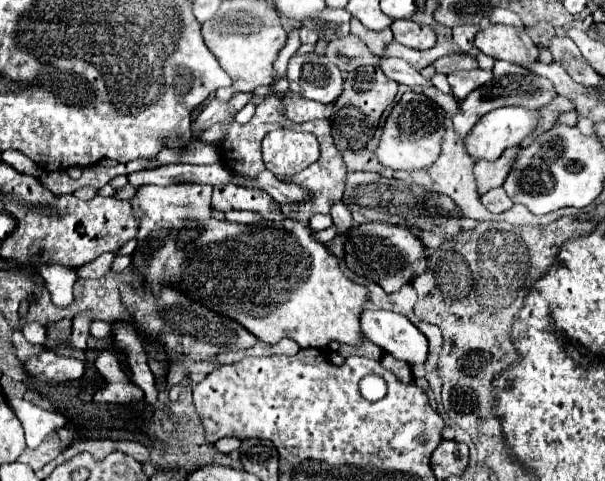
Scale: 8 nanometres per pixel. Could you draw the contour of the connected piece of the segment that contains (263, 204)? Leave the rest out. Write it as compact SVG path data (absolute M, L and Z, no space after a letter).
M236 184L214 186L212 208L220 212L228 212L232 208L234 210L254 210L254 212L260 212L260 216L266 220L286 218L282 212L278 212L274 198L266 196L258 188L242 188Z

